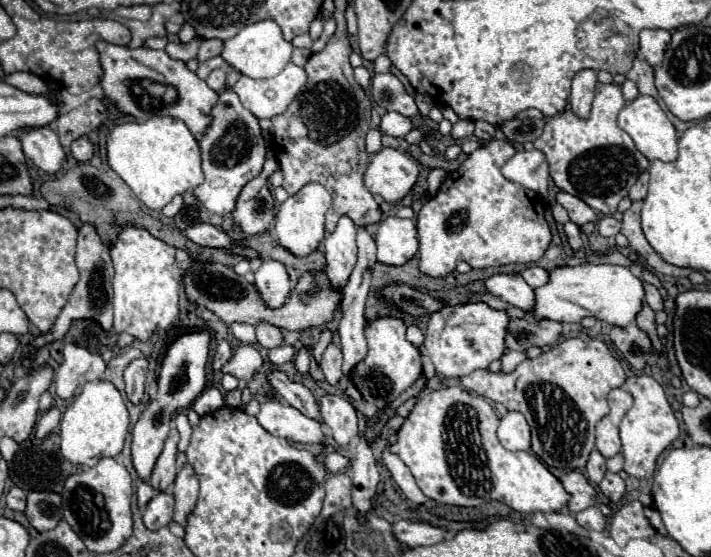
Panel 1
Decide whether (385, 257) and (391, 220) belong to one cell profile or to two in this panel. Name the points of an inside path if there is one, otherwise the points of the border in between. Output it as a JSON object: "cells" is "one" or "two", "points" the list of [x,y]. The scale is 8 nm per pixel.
{"cells":"one","points":[[395,257]]}

